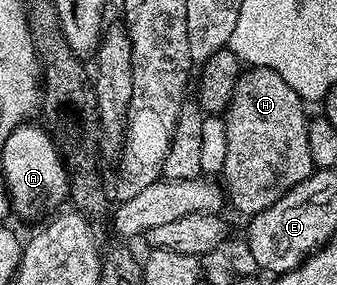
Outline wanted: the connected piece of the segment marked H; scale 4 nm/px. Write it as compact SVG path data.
M248 67L241 72L236 90L232 96L232 103L226 110L223 118L226 127L226 161L222 172L222 185L226 190L226 201L233 205L240 213L245 213L245 218L252 218L254 214L266 211L286 191L298 187L306 178L314 172L314 166L310 159L310 139L308 138L309 114L304 114L306 103L278 75L269 69L257 69Z

